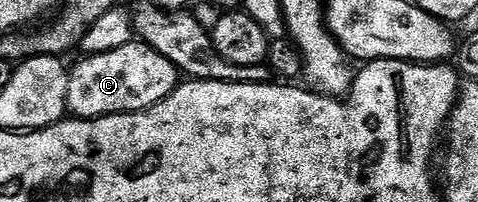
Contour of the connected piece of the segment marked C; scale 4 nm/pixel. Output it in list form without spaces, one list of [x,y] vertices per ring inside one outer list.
[[[132,40],[129,44],[125,44],[121,48],[113,48],[113,52],[105,52],[104,54],[92,54],[90,56],[80,57],[80,62],[70,67],[69,70],[69,92],[67,93],[67,114],[73,118],[104,118],[110,114],[135,114],[138,110],[147,110],[150,106],[157,105],[161,100],[168,98],[175,87],[179,85],[181,81],[181,72],[174,66],[172,62],[165,56],[161,56],[161,52],[157,52],[148,46],[146,42],[142,40]]]

